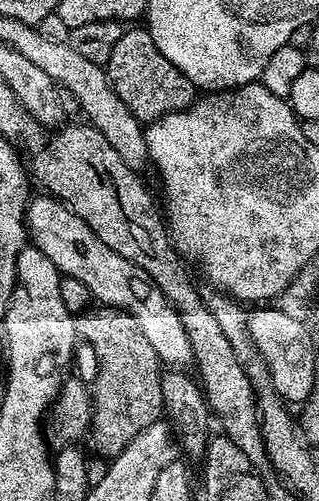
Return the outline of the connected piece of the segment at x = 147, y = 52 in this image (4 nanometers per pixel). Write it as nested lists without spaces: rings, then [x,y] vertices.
[[[126,29],[119,36],[119,44],[115,44],[115,52],[111,52],[111,60],[107,63],[109,82],[115,88],[119,100],[131,108],[131,112],[143,124],[154,122],[157,118],[167,116],[171,112],[188,110],[198,97],[198,87],[193,85],[159,48],[155,48],[155,40],[151,40],[148,29]]]

